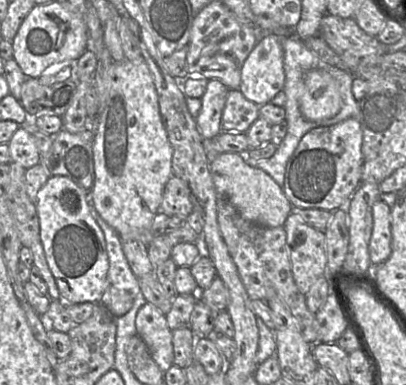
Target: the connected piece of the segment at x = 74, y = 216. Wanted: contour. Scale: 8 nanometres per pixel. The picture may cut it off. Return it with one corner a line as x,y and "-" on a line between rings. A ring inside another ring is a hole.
51,176
47,180
47,182
44,184
44,186
37,193
35,206
36,206
39,223
40,223
40,242
44,250
48,269
59,291
58,301
63,302
66,306
84,303
84,302
100,303
104,292
106,291
106,289
108,289
111,286
109,279
108,279
109,259
108,259
107,248
106,248
105,234
104,234
102,227
99,224
99,219
101,218
98,216
98,214
96,213
93,207
92,197
91,197
91,193
89,189
81,185
80,183
77,183
71,180
68,177

